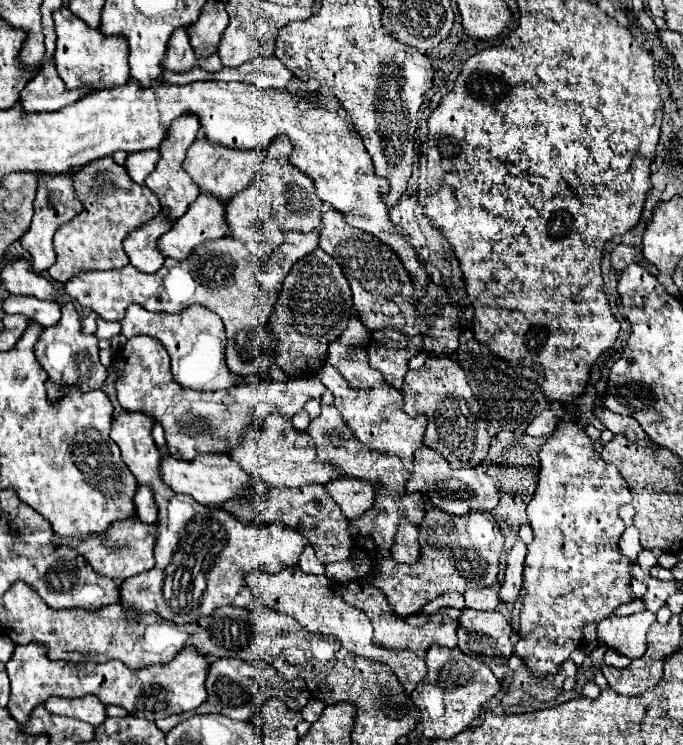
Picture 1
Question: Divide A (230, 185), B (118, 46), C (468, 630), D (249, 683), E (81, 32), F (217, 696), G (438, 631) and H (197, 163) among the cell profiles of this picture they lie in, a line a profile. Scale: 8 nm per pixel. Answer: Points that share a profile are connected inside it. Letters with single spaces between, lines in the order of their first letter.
A H
B E
C
D F
G

